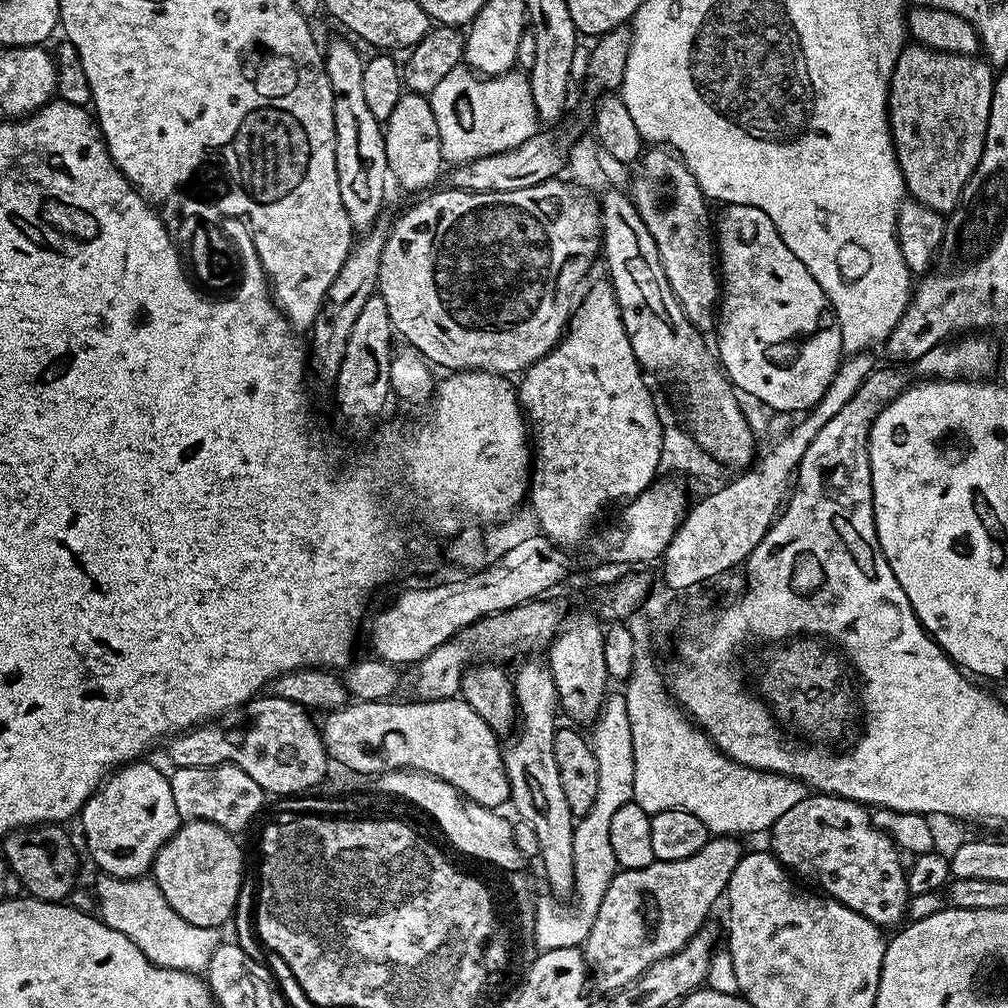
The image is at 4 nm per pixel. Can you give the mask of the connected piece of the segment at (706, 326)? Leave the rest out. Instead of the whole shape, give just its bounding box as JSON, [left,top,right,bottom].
[630,146,722,334]

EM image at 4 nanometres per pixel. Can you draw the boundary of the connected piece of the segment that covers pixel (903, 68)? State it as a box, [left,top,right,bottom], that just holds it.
[888,42,993,214]

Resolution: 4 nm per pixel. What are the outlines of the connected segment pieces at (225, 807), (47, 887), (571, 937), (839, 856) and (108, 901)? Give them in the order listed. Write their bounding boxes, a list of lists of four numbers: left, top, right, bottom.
[[171,764,266,834],[3,824,80,902],[534,694,634,950],[770,794,910,926],[94,875,222,973]]

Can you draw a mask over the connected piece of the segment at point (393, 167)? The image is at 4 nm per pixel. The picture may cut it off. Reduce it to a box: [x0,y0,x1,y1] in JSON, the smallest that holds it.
[382,91,445,193]

